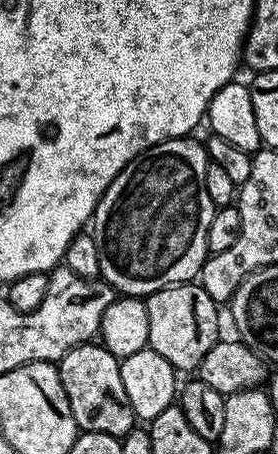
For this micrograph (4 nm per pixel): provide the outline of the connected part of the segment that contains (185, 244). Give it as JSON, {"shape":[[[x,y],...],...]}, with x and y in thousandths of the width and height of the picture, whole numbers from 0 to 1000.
{"shape":[[[640,304],[629,308],[594,308],[579,317],[543,317],[529,333],[489,344],[453,370],[424,383],[385,410],[371,436],[349,447],[345,463],[335,465],[327,487],[327,513],[353,544],[360,615],[374,617],[424,645],[457,652],[500,652],[529,656],[547,643],[568,643],[590,634],[608,634],[619,626],[673,626],[705,619],[723,606],[723,590],[755,562],[745,542],[745,507],[759,500],[759,480],[773,465],[773,454],[759,445],[759,434],[745,427],[745,410],[730,410],[730,383],[745,383],[745,366],[759,359],[741,328],[723,317],[709,319],[694,304]]]}

